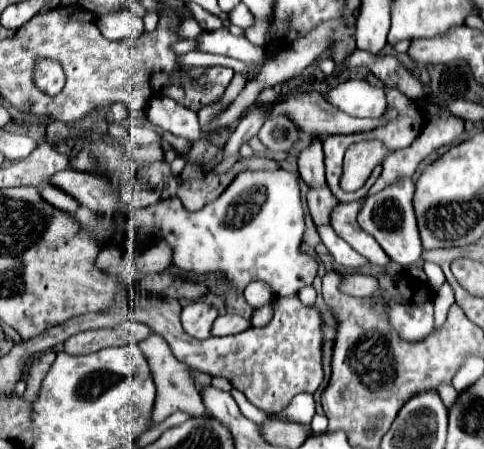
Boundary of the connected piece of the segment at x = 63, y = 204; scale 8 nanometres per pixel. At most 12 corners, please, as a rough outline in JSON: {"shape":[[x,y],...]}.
{"shape":[[44,185],[40,195],[54,207],[74,213],[80,205],[56,185]]}

